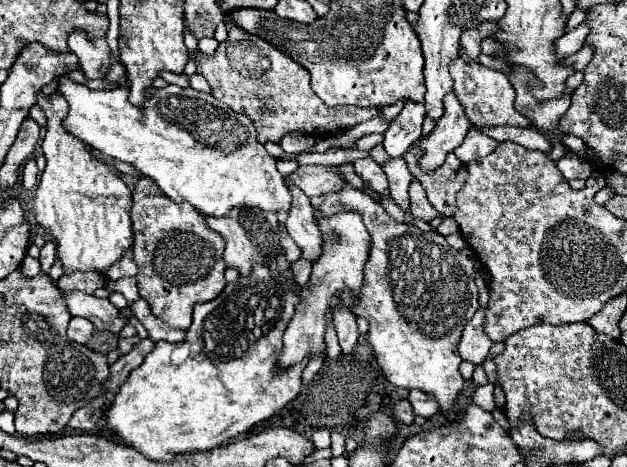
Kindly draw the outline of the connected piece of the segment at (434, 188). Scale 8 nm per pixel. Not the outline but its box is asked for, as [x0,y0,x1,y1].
[403,147,467,217]

